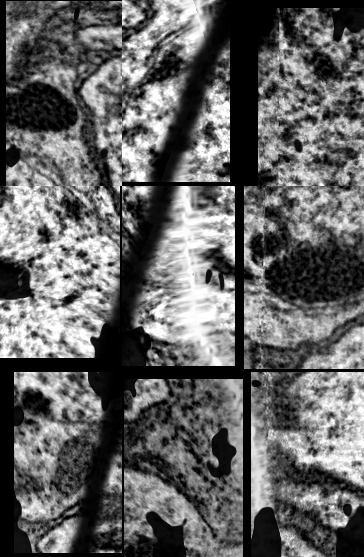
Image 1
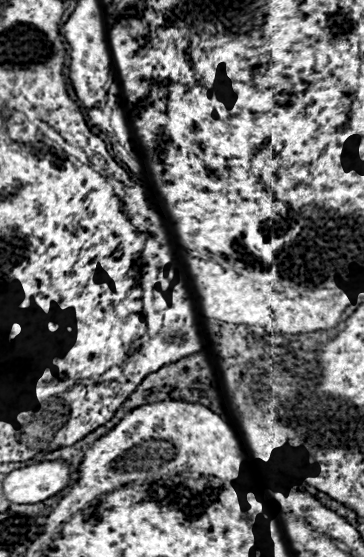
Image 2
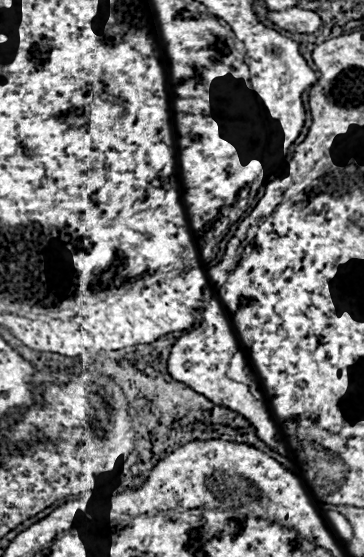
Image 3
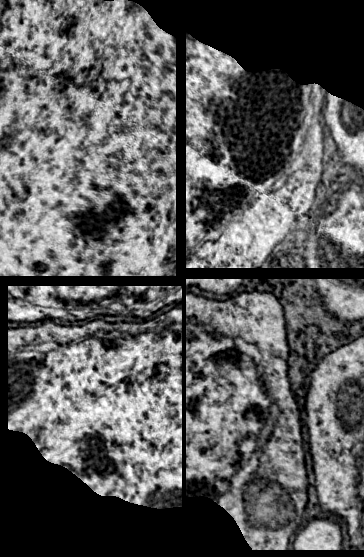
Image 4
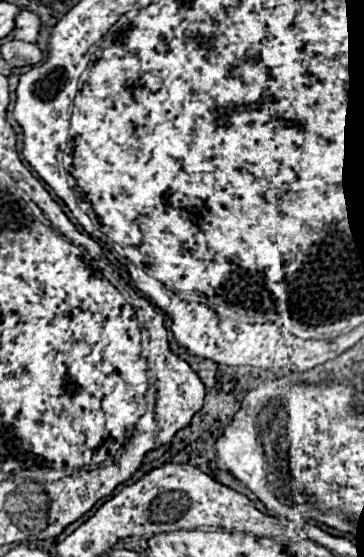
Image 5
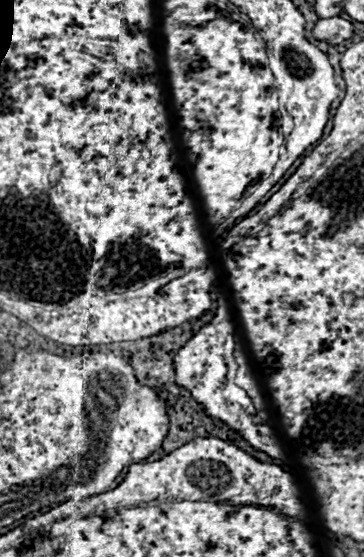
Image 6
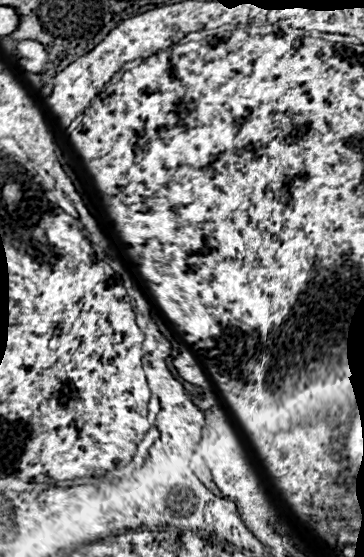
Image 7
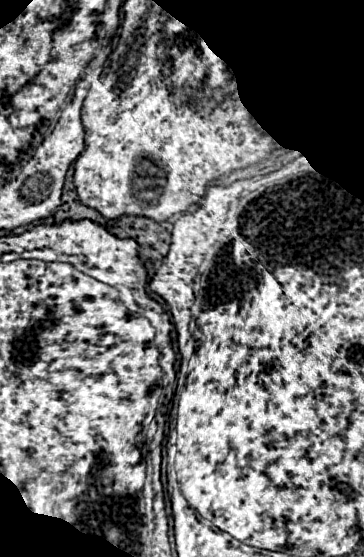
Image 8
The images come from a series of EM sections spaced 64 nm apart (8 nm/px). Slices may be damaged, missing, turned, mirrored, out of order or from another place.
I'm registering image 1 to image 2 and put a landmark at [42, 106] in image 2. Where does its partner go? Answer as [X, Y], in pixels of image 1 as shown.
[61, 163]

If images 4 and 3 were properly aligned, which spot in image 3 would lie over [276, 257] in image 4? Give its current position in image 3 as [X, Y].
[132, 352]

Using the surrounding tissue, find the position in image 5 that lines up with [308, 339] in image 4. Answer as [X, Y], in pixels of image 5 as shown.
[191, 442]

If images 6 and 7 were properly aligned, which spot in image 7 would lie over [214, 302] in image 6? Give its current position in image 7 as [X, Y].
[168, 357]

